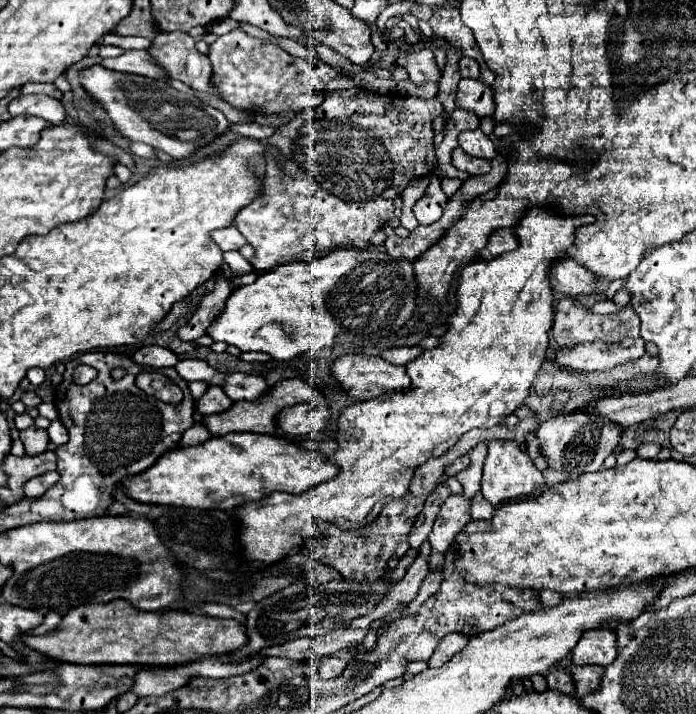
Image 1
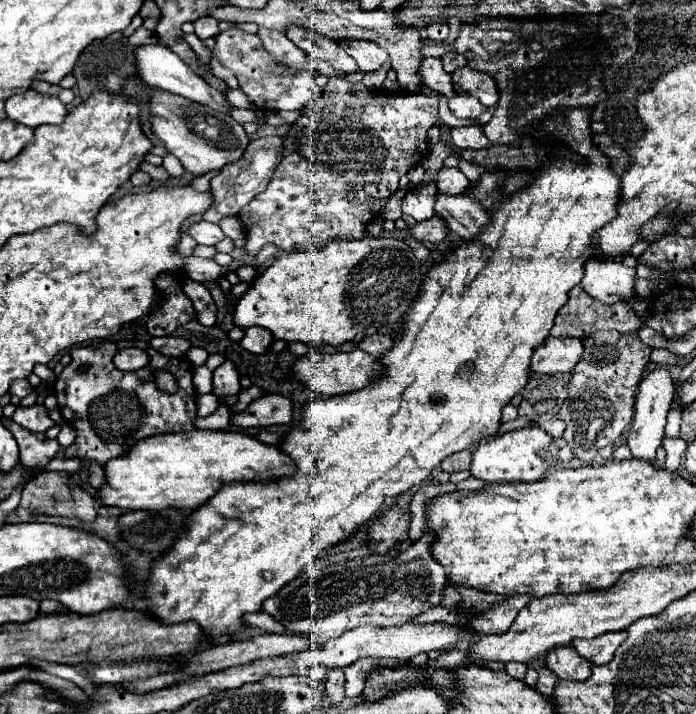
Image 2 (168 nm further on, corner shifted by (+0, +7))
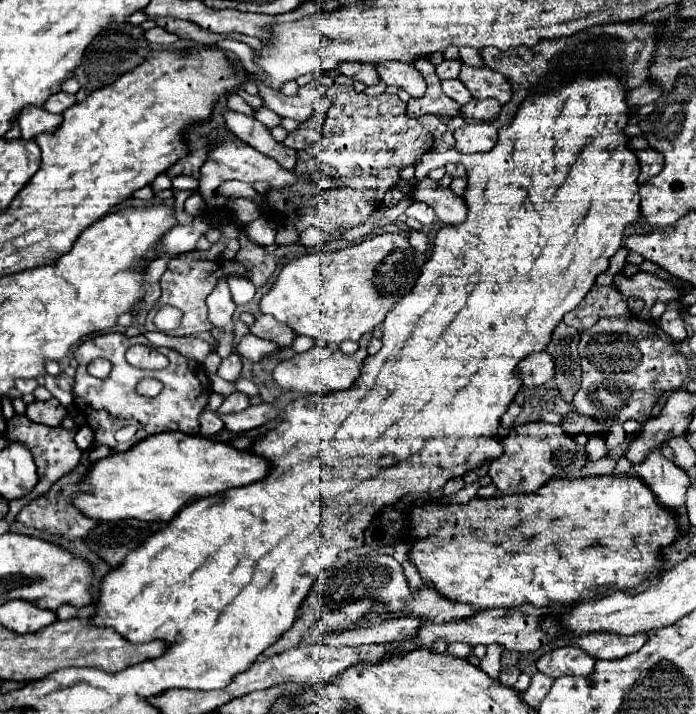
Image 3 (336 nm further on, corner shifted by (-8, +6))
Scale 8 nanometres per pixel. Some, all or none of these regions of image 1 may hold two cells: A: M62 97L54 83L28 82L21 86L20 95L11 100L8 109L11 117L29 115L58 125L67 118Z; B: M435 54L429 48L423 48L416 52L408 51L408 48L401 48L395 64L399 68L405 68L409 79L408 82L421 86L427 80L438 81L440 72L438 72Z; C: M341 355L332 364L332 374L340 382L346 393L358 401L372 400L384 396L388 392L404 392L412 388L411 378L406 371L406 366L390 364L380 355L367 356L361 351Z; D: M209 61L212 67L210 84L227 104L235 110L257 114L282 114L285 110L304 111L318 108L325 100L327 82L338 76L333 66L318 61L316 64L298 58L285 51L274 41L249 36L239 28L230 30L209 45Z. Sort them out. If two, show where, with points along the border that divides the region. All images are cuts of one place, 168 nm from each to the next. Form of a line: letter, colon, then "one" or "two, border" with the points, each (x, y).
A: two, border (20, 94), (46, 93), (60, 101)
B: one
C: one
D: one

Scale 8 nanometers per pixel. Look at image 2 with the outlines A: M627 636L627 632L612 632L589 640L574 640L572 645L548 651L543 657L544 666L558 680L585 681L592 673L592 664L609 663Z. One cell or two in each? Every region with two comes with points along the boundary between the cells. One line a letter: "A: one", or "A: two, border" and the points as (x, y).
A: two, border (572, 645), (585, 659), (592, 663)

